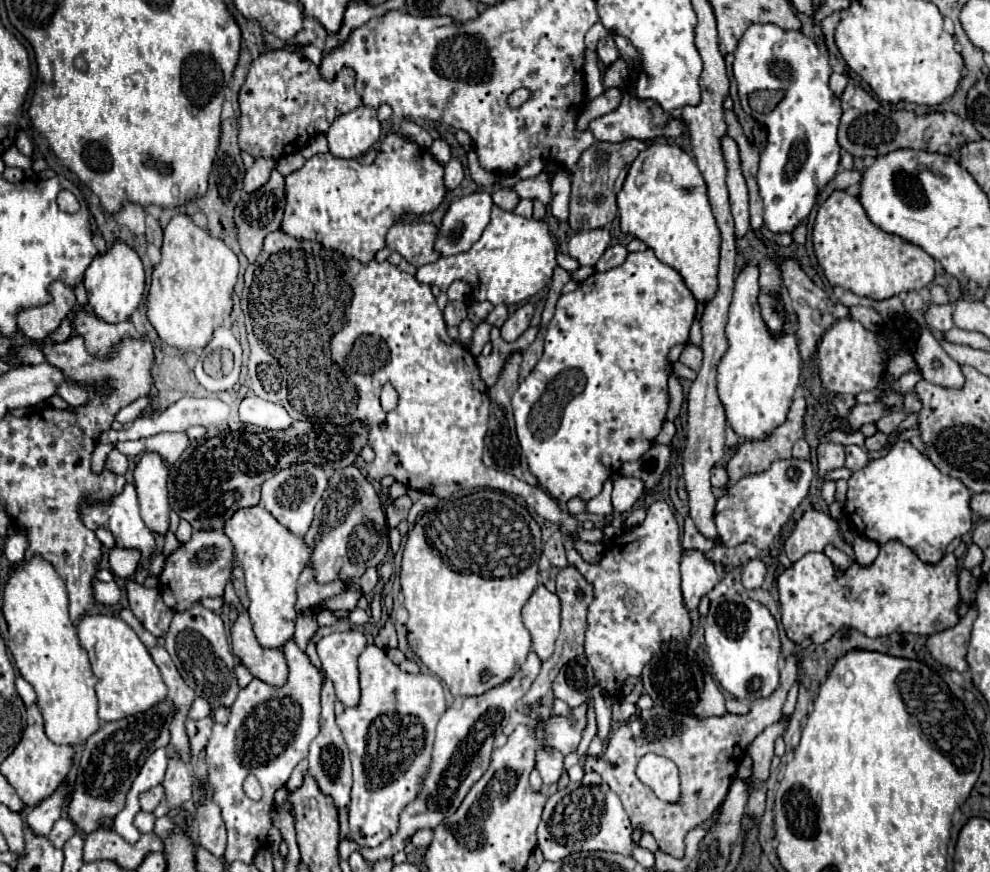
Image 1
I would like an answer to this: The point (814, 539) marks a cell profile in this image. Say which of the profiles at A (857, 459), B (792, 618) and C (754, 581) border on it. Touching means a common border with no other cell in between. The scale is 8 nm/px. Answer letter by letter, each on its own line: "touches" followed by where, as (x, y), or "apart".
A: apart
B: touches (808, 552)
C: apart

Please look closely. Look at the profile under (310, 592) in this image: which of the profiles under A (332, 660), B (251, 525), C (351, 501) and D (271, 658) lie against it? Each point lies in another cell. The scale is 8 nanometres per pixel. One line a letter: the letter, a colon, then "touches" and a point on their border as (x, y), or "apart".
A: apart
B: touches (296, 589)
C: touches (324, 582)
D: apart

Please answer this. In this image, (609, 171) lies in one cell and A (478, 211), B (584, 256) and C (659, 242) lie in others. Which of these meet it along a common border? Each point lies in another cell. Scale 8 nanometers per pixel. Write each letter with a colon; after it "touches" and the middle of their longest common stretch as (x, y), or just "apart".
A: apart
B: touches (590, 230)
C: touches (625, 179)

